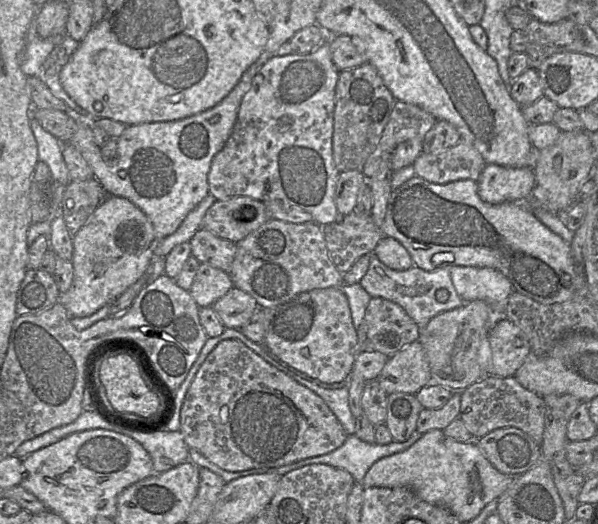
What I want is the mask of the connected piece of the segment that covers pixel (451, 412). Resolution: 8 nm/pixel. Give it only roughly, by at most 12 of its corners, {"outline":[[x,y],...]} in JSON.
{"outline":[[461,393],[439,409],[422,408],[416,431],[444,430],[459,417]]}

